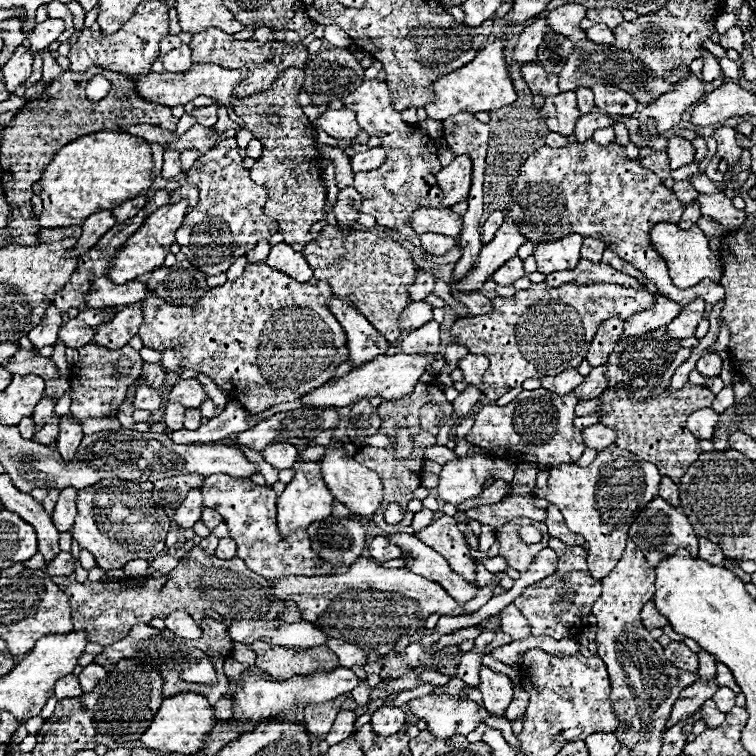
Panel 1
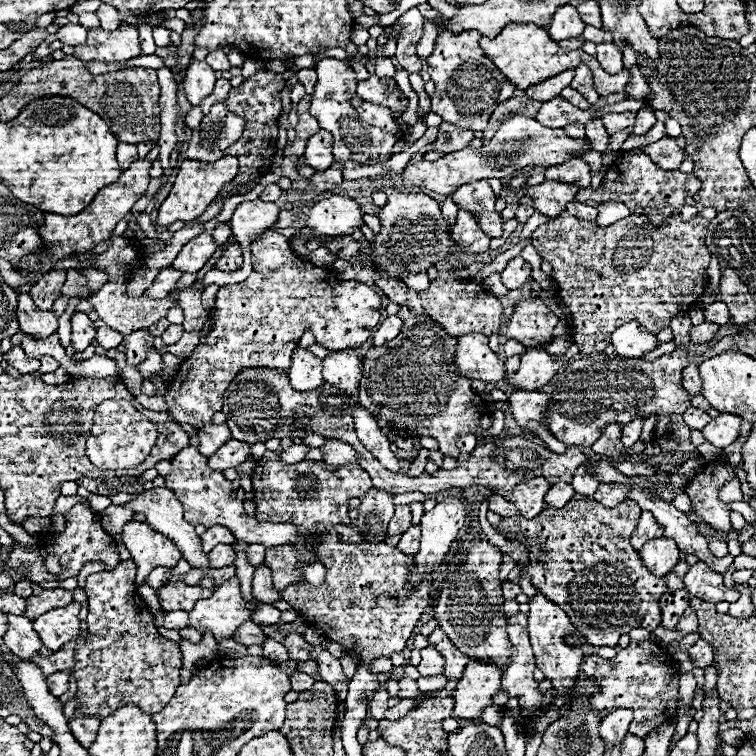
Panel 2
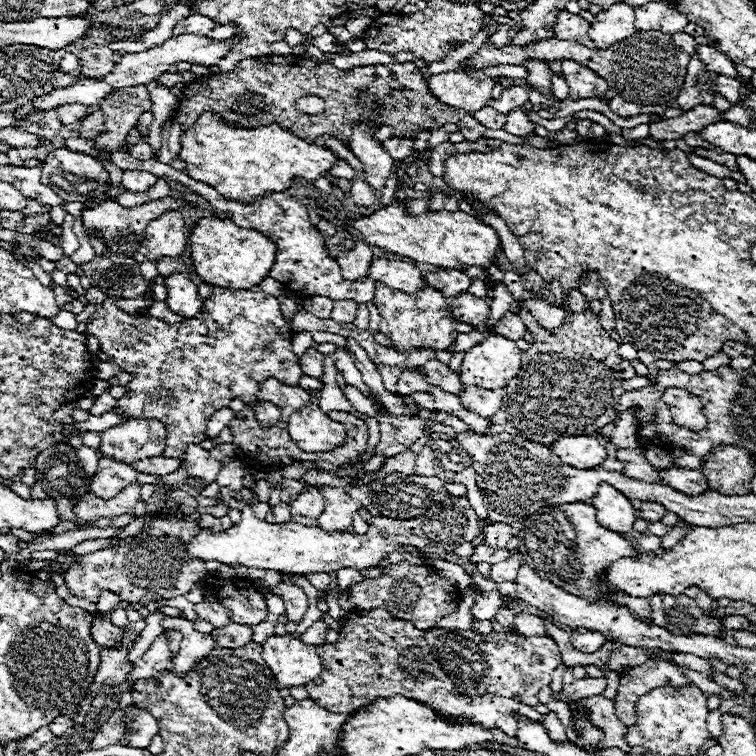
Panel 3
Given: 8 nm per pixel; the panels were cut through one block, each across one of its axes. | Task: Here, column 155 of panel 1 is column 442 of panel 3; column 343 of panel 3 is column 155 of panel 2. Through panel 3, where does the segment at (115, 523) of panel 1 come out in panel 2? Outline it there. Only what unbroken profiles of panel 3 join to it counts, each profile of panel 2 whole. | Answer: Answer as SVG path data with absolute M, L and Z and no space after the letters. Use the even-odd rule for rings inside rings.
M128 522L122 532L122 542L138 566L136 586L140 586L154 568L172 568L182 558L182 552L172 540L150 530L144 522Z

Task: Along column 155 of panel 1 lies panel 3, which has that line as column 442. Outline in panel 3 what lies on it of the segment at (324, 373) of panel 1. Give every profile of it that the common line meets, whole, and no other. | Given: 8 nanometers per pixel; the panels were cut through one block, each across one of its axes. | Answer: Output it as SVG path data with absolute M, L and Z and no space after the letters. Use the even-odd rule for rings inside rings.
M374 282L376 296L374 304L382 316L380 320L380 332L384 332L388 338L394 340L398 346L398 352L408 352L414 348L438 348L446 350L454 344L456 332L454 332L454 318L448 306L448 300L432 288L418 290L418 294L406 294L394 288L388 288L382 282Z

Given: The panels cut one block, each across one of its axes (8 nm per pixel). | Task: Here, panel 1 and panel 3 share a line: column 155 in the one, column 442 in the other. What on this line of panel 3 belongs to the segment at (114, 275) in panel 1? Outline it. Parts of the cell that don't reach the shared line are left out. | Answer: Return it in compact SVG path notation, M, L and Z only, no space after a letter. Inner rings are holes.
M398 202L376 210L372 216L348 220L352 228L356 228L368 244L380 246L392 254L406 256L412 262L430 264L444 270L468 270L470 266L478 266L488 270L502 252L498 234L492 226L484 224L480 218L470 216L466 212L434 212L420 216L406 216L404 206Z

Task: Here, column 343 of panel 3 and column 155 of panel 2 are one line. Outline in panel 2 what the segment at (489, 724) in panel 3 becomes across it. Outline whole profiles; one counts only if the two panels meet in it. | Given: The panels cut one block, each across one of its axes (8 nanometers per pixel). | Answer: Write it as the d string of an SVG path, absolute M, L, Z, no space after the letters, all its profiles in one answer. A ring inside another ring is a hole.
M132 560L120 562L114 570L108 572L96 572L86 578L84 592L88 596L88 640L84 646L76 650L76 666L72 668L72 674L76 678L78 690L78 710L88 716L108 716L114 710L134 704L146 714L160 712L176 688L180 686L180 644L164 638L158 634L154 616L150 608L144 604L144 600L138 596L136 584L136 564Z

